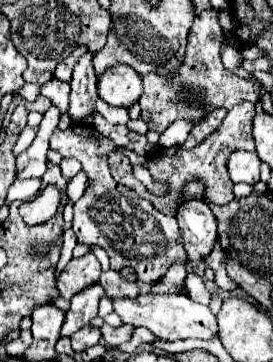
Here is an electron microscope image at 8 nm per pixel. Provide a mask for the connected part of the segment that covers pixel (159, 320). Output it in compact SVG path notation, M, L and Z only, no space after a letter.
M139 294L137 298L115 298L113 310L125 324L143 326L161 340L185 340L185 338L213 338L217 334L217 320L209 306L191 300L185 294Z

